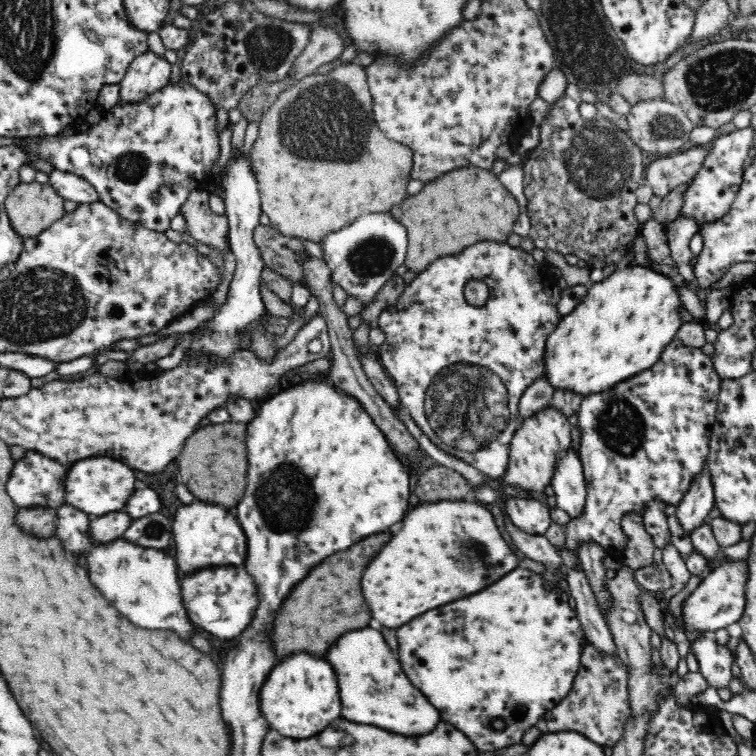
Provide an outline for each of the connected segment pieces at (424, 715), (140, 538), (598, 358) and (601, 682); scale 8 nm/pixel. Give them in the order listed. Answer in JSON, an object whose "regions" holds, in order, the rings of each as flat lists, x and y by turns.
{"regions":[[[362,628,345,632,330,645,325,656,338,678,342,716,346,720,374,724,378,728,410,736,428,734,436,728,440,720,438,710,406,678,396,658,396,650,392,652,380,630]],[[148,514,144,518,134,520,123,538,144,548,164,551,172,544,172,520,162,514]],[[636,264,617,268,605,280,593,283,585,300,568,316,561,318,546,340,546,354,543,359,548,382,555,389,569,390,584,397,606,392,618,382,624,382,639,372,652,368,684,324,679,314,679,307,683,304,677,289,671,278,656,273,652,268]],[[586,640,570,694,558,706,544,712,536,728,542,732,579,732,600,746,613,747,622,738,631,711,627,680,628,669,617,654,602,654]]]}

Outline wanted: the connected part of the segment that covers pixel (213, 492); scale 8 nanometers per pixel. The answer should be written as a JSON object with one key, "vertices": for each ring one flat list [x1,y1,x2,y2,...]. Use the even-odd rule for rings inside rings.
{"vertices":[[230,420,222,424,204,423,186,439,177,456,178,468,184,484,188,484,196,500,200,498,204,502,208,500,210,504,216,502,216,505,224,504,226,508,228,506,236,508,246,486,248,464,246,433,246,423]]}

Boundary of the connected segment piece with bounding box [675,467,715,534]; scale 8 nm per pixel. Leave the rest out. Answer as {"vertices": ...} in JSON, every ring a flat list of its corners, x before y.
{"vertices":[[707,467,692,480,688,492,676,505,675,517,678,519,684,532,690,534,698,524,702,524,710,510,715,505,715,494,713,491,710,473]]}

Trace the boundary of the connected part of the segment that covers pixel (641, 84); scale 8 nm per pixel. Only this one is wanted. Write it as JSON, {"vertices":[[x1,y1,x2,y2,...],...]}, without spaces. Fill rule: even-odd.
{"vertices":[[650,72,632,74,622,78,616,84,616,92,620,93,631,105,652,98,664,99,664,85,656,80]]}

